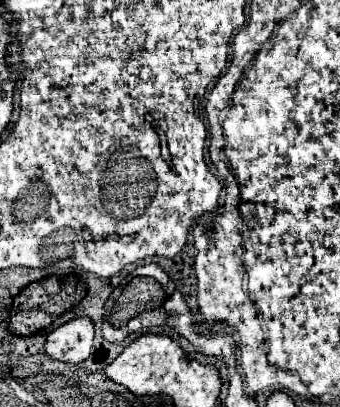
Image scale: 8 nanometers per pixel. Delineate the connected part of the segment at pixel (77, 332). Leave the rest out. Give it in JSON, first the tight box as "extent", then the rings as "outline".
{"extent":[46,318,94,364],"outline":[[[74,318],[46,336],[46,354],[66,364],[82,364],[92,352],[94,324],[90,318]]]}

